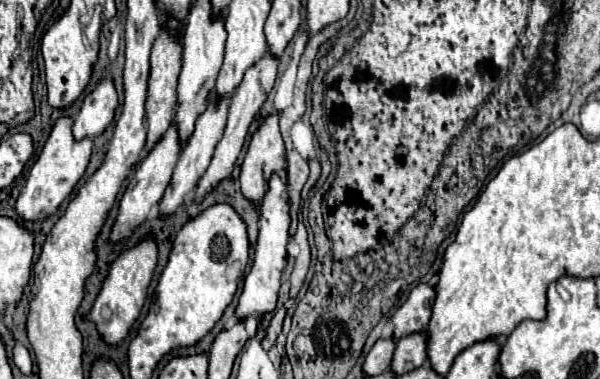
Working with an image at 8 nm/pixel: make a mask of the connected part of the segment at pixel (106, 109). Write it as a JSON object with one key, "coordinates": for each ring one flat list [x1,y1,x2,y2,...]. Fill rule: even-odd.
{"coordinates":[[102,78,92,92,84,96,80,114,74,120,74,138,98,136,106,130,106,126,114,118,114,110,118,106,118,96,112,78]]}

